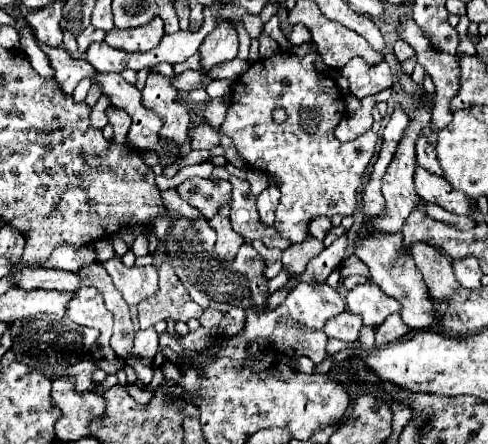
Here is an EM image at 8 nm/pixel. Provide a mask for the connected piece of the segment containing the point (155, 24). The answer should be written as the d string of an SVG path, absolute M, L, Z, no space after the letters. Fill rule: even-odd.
M155 16L149 24L143 24L139 28L127 28L127 30L111 30L105 36L105 42L109 46L115 46L119 50L127 52L147 52L159 46L163 38L163 20Z

